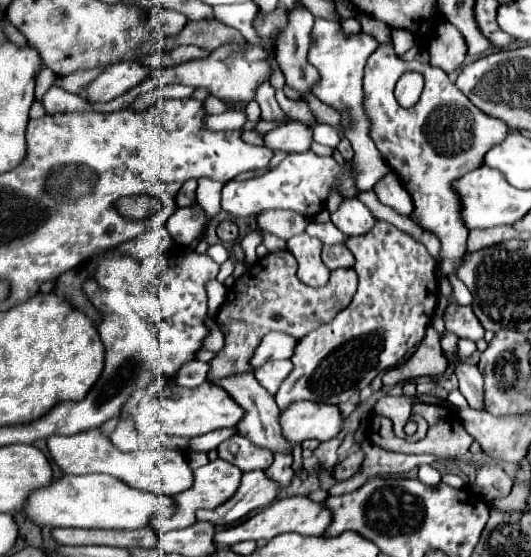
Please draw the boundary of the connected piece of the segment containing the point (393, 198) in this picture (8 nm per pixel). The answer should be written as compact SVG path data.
M386 177L386 181L382 181L382 185L378 185L378 189L374 189L374 193L378 195L378 199L382 199L384 205L394 207L398 213L402 215L410 215L412 213L412 197L410 193L406 193L406 187L398 181L398 177Z

